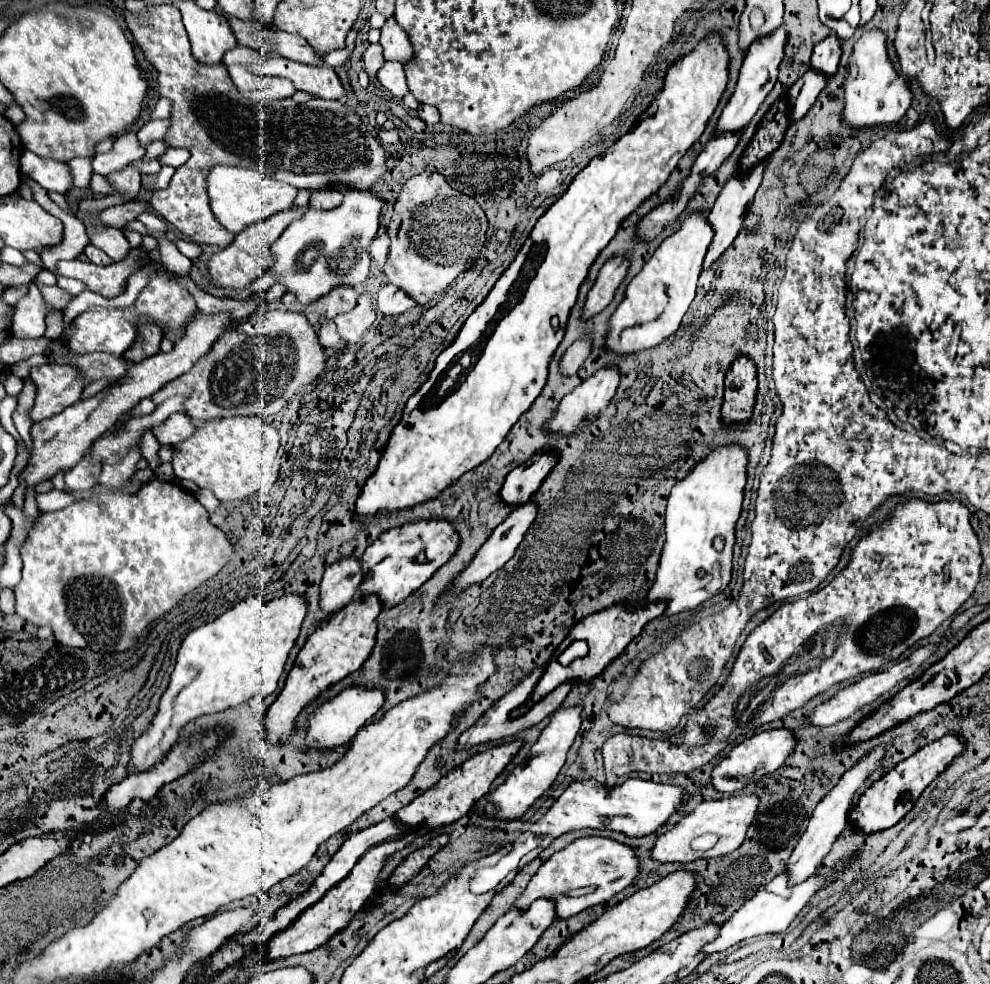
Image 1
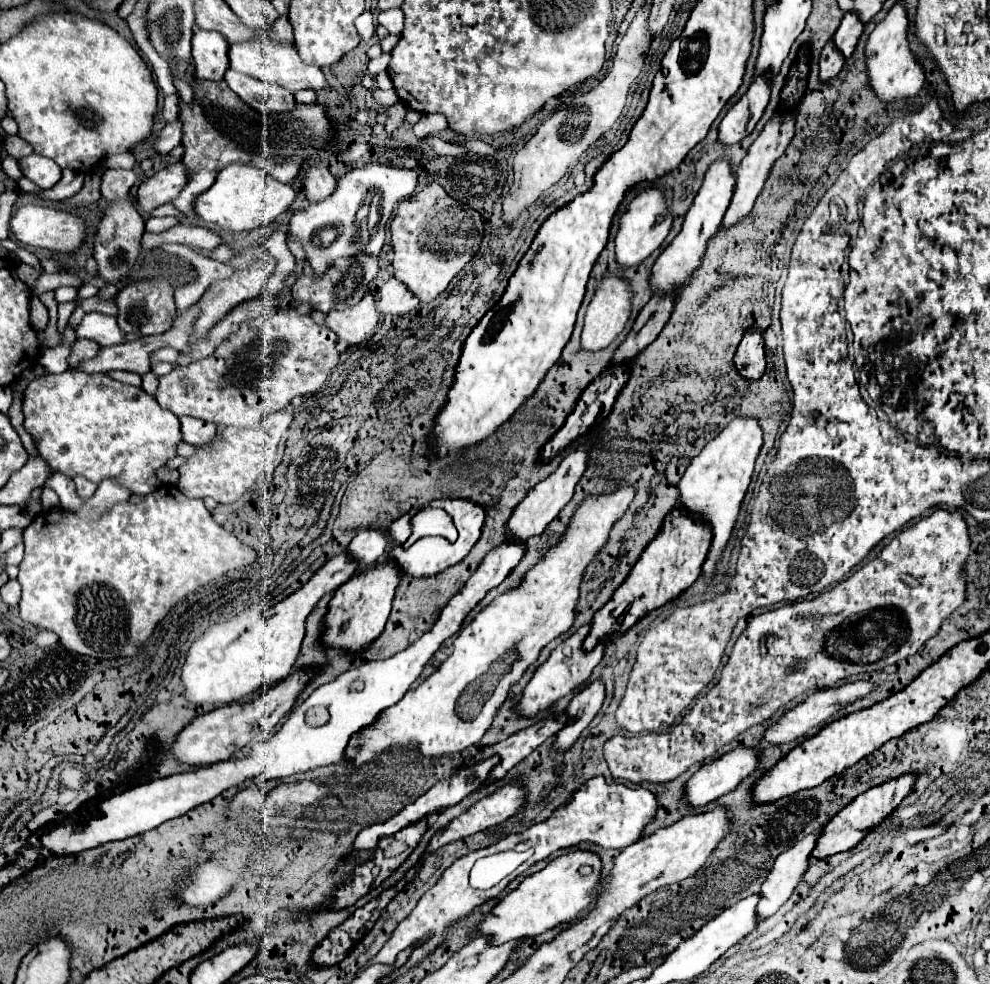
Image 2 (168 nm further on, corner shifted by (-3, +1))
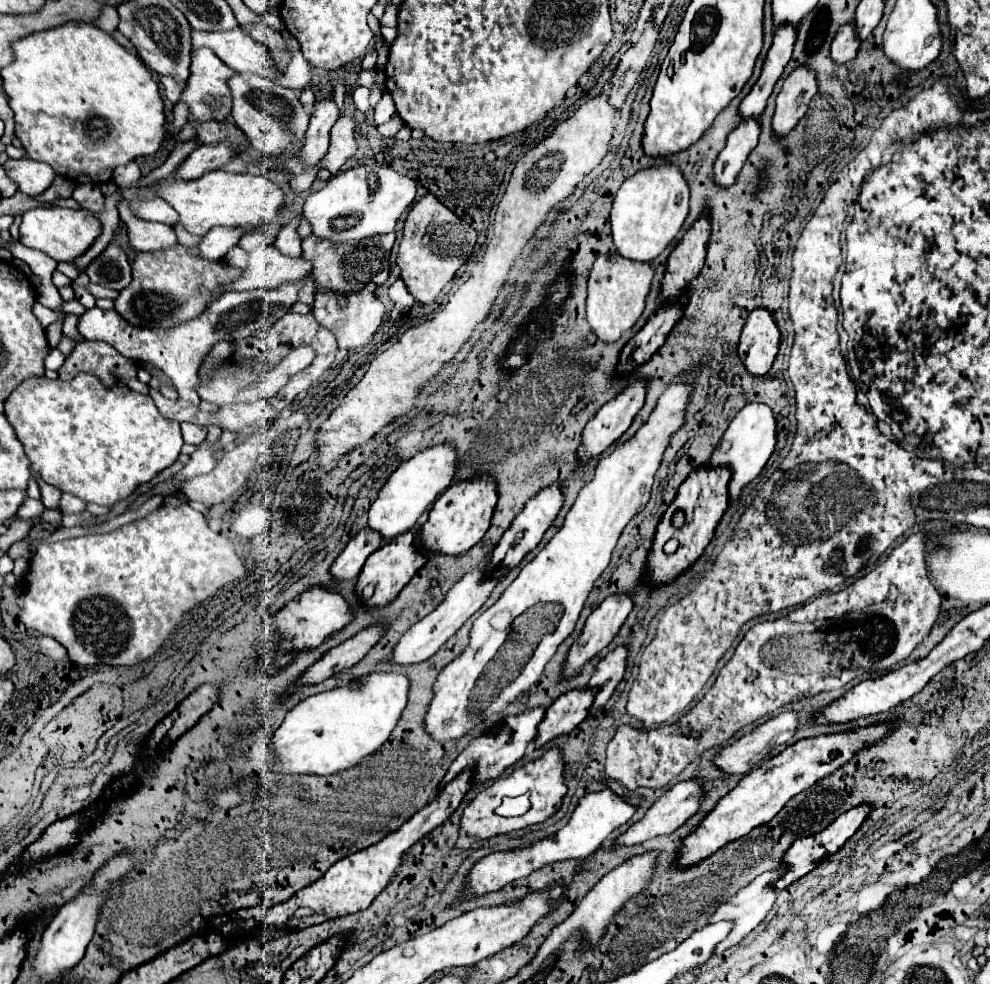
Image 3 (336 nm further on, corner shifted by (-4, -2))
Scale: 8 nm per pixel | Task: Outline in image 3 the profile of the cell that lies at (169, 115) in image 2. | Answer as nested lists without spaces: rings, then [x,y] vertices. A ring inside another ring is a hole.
[[[162,75],[160,81],[162,81],[162,85],[164,85],[164,93],[166,93],[168,101],[176,103],[178,97],[180,97],[180,93],[182,93],[182,85],[180,85],[180,83],[176,81],[176,77],[172,77],[172,75]]]

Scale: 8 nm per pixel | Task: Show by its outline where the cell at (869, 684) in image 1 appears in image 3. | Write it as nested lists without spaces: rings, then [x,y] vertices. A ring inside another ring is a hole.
[[[788,711],[758,725],[732,745],[726,745],[714,757],[714,765],[728,775],[746,775],[756,763],[764,761],[770,749],[788,743],[798,727],[798,715]]]

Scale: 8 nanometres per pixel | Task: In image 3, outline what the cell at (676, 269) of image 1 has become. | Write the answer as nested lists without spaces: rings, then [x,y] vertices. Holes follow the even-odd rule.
[[[744,119],[740,125],[728,135],[728,143],[718,155],[714,165],[714,181],[720,187],[730,187],[742,169],[748,153],[756,147],[760,135],[760,121],[758,119]]]

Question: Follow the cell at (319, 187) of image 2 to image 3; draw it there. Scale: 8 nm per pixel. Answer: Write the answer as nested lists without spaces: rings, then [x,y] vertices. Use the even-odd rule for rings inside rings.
[[[320,99],[314,103],[310,127],[306,133],[306,143],[302,147],[304,169],[316,165],[324,157],[330,141],[330,129],[336,123],[338,115],[340,115],[340,109],[332,99]]]

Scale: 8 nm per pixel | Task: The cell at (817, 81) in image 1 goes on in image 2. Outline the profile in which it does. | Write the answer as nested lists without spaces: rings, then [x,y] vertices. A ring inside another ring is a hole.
[[[827,42],[823,52],[821,52],[821,58],[819,58],[819,78],[821,78],[821,82],[829,82],[831,78],[835,78],[841,72],[843,60],[845,58],[841,58],[841,54],[833,46],[833,42]]]

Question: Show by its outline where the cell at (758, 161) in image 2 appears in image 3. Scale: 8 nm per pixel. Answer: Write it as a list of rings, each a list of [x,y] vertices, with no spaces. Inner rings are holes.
[[[798,65],[776,99],[776,115],[772,121],[776,137],[784,137],[806,115],[810,99],[818,93],[816,71],[810,65]]]

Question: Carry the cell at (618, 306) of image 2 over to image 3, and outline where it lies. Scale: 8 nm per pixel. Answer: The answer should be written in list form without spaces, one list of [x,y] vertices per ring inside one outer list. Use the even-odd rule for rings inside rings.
[[[608,253],[600,255],[590,271],[588,279],[588,303],[586,303],[586,315],[592,331],[606,343],[618,341],[622,333],[634,327],[638,317],[644,311],[646,297],[650,293],[654,277],[652,263],[640,263],[622,257],[620,253]]]

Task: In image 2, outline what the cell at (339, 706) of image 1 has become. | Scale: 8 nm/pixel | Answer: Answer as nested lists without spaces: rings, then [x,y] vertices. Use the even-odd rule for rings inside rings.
[[[499,544],[491,554],[487,554],[473,574],[465,588],[457,596],[451,598],[451,602],[441,610],[439,620],[435,626],[425,632],[415,644],[411,644],[407,650],[387,658],[387,660],[373,660],[365,662],[359,668],[351,668],[345,674],[337,676],[333,682],[319,686],[303,704],[299,704],[291,714],[289,720],[281,726],[281,730],[269,738],[267,742],[255,744],[251,754],[243,760],[231,758],[225,762],[217,762],[215,766],[205,766],[195,772],[183,772],[175,774],[169,778],[159,778],[159,780],[149,780],[145,784],[129,786],[127,790],[113,794],[109,798],[103,798],[97,806],[97,816],[77,816],[69,818],[57,826],[53,826],[49,832],[41,834],[41,850],[45,856],[67,856],[67,854],[77,854],[89,848],[97,848],[105,842],[111,840],[123,840],[131,838],[143,832],[149,832],[157,826],[161,826],[167,820],[179,818],[191,808],[213,800],[219,796],[223,790],[237,786],[249,778],[263,776],[267,780],[273,778],[287,778],[297,772],[307,772],[317,766],[325,764],[339,764],[345,762],[345,748],[349,744],[349,738],[375,722],[377,714],[393,704],[397,704],[405,692],[411,688],[411,684],[419,678],[425,662],[437,652],[437,648],[443,644],[443,640],[451,638],[455,632],[461,630],[461,624],[465,616],[473,610],[473,606],[495,586],[499,586],[505,576],[519,564],[521,556],[525,552],[525,544]],[[361,680],[363,688],[353,690],[353,684]],[[311,706],[325,706],[331,714],[329,722],[319,728],[309,728],[305,726],[305,712]]]

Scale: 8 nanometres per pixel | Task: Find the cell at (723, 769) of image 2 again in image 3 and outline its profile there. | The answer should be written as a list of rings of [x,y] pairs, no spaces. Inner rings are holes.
[[[698,779],[676,783],[654,801],[654,805],[638,823],[634,823],[626,833],[616,837],[614,845],[638,845],[646,839],[672,833],[686,819],[690,819],[694,811],[698,811],[700,803],[702,789],[698,789]]]

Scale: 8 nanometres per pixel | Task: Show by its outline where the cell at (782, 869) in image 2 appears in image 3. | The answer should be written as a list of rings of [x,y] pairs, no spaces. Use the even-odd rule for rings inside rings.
[[[782,867],[762,873],[756,881],[742,887],[732,899],[722,903],[712,913],[708,923],[716,923],[716,921],[734,923],[728,937],[714,947],[714,955],[722,953],[734,943],[740,943],[752,931],[752,923],[760,923],[765,919],[776,901],[776,889],[772,889],[772,885],[780,875],[782,875]]]

